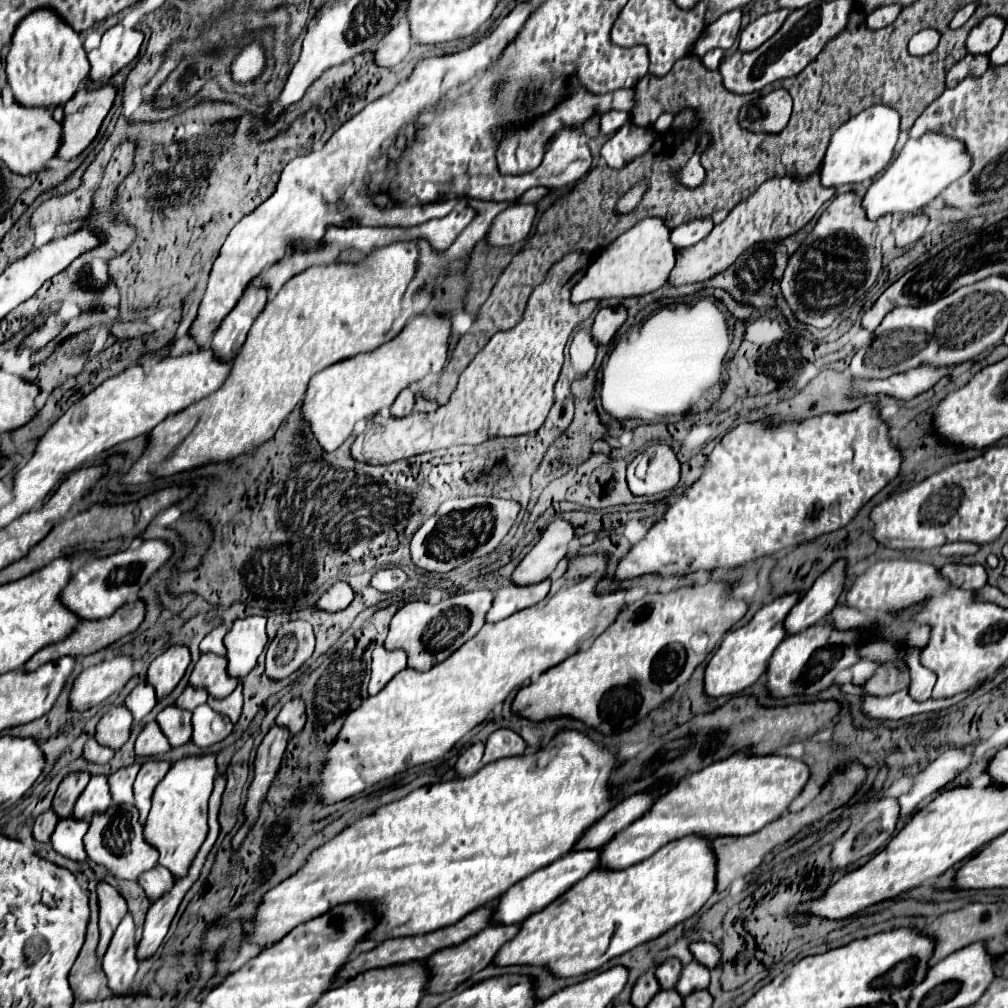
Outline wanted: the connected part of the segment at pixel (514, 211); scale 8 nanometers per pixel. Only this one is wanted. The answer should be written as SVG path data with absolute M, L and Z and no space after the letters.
M515 204L511 208L505 208L491 222L487 232L487 244L501 248L525 240L535 222L535 214L537 214L537 204L531 206Z

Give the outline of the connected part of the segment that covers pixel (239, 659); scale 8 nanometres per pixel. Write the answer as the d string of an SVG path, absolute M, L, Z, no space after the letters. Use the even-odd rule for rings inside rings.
M249 616L235 620L233 628L225 636L227 648L227 672L229 676L243 680L257 664L259 654L267 644L267 618L263 616Z

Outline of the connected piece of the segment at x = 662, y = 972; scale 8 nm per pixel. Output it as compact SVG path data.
M677 958L665 960L655 972L661 988L663 990L675 990L677 982L679 982L679 976L681 976L681 970L683 970L683 964Z

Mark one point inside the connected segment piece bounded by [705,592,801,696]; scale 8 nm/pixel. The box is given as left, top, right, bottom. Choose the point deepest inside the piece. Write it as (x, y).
(742, 658)

